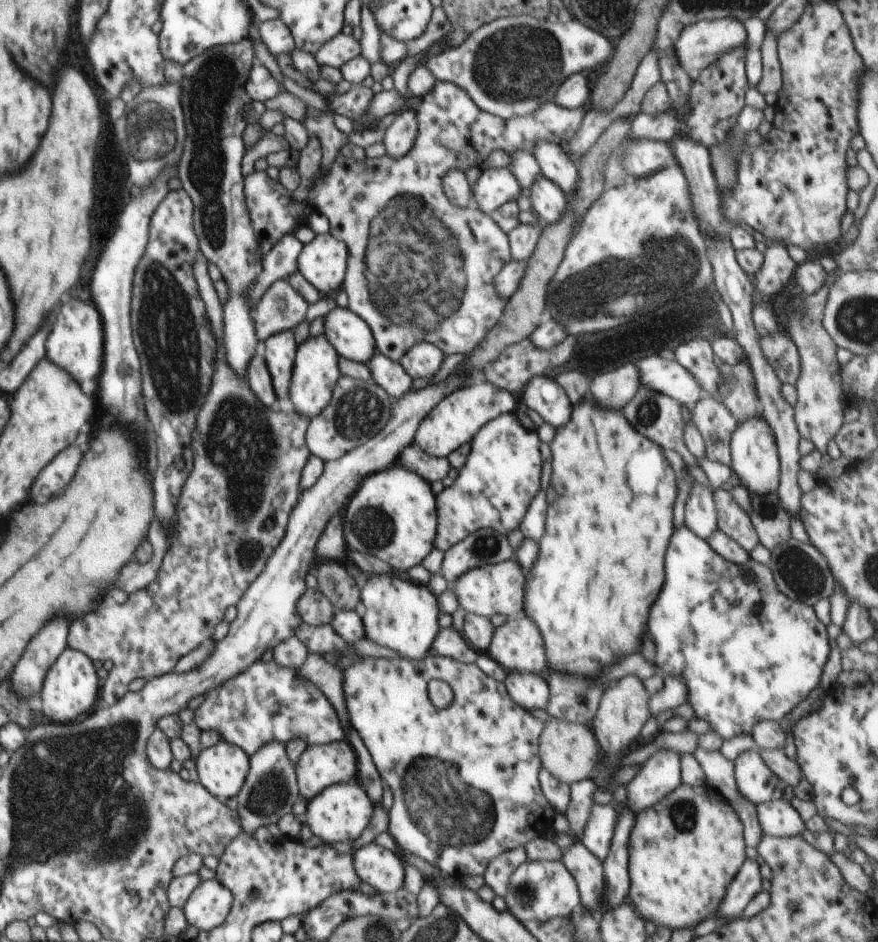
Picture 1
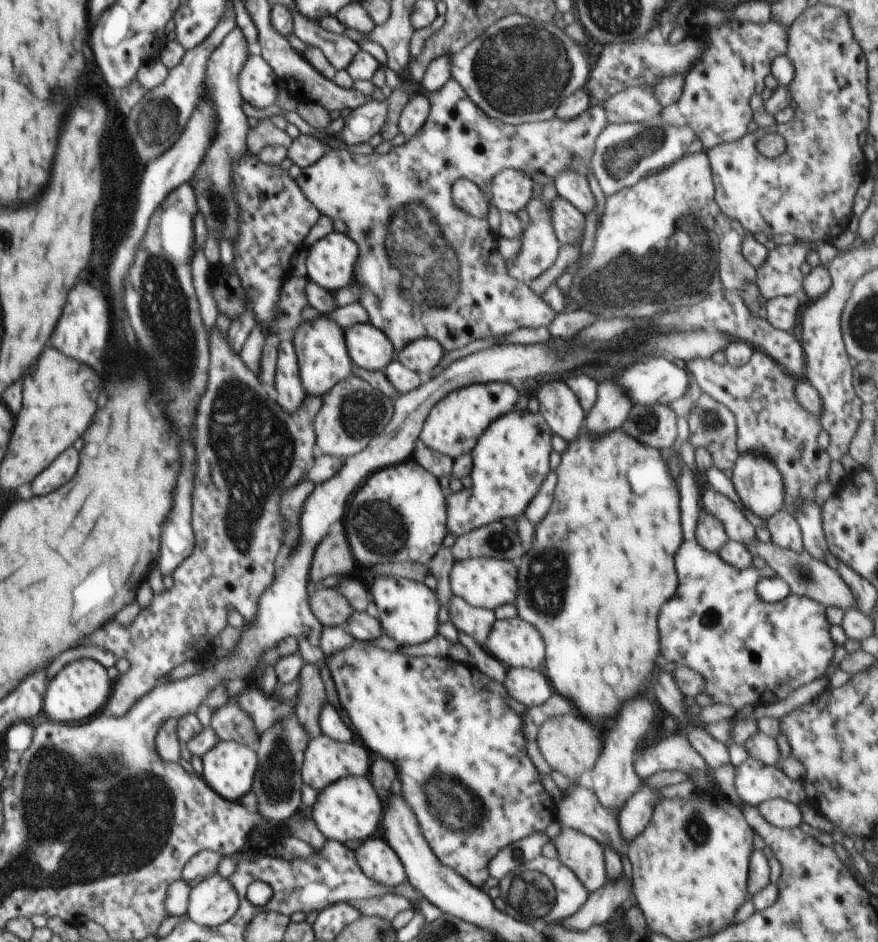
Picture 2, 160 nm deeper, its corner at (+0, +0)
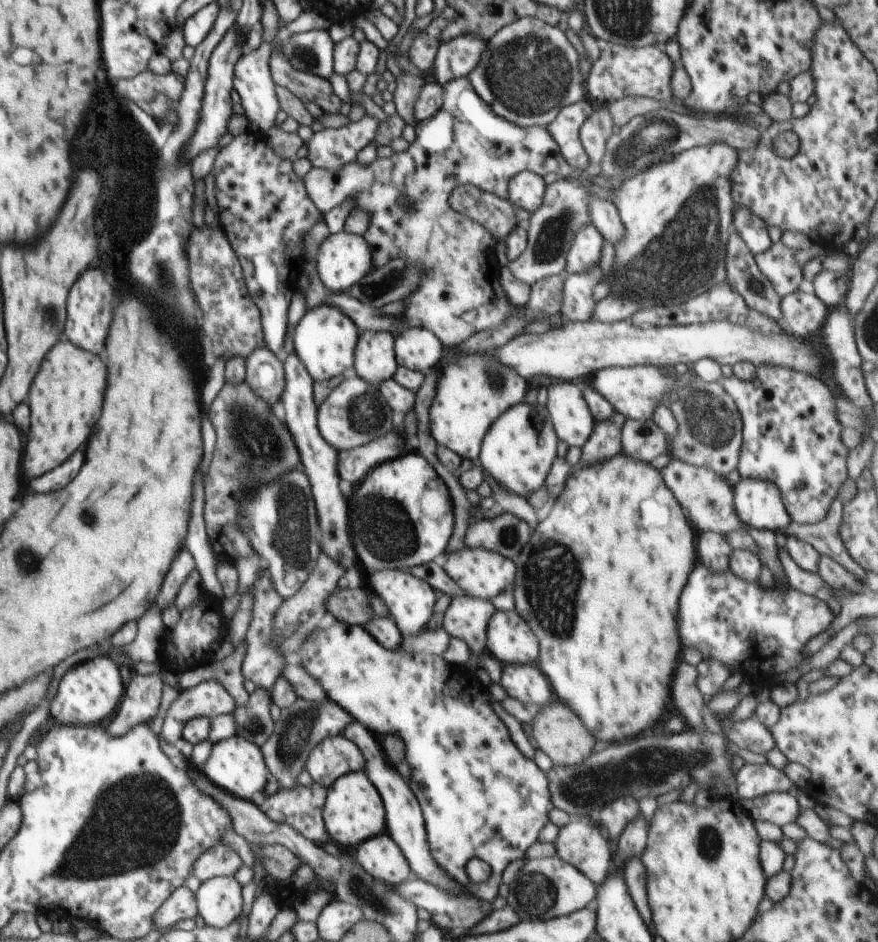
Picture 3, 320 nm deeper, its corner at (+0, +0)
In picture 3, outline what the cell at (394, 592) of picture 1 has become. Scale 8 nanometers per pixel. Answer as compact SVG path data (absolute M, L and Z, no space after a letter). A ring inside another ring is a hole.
M407 569L379 570L373 572L369 579L369 590L378 595L386 604L390 618L396 623L403 636L416 635L424 630L432 616L436 596L434 589Z

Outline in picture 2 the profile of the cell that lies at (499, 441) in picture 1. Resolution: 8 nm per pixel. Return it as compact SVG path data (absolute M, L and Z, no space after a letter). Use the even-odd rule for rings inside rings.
M514 408L514 410L491 422L471 452L473 458L470 474L472 488L463 488L462 491L446 497L447 534L455 534L458 538L475 528L500 521L506 517L516 519L518 515L524 513L530 501L538 494L546 475L551 471L549 460L550 452L552 452L552 443L550 442L552 435L553 432L542 413L533 413L530 409L519 411Z

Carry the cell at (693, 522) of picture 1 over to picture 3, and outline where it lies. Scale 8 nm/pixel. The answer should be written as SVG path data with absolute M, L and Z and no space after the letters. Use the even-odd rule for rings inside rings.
M712 531L701 532L695 547L700 563L712 571L729 570L729 558L733 550L722 534Z

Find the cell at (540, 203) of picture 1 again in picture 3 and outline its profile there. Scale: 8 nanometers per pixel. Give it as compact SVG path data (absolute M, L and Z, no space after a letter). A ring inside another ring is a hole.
M592 224L583 226L577 233L567 254L565 272L568 275L591 271L600 262L605 238Z

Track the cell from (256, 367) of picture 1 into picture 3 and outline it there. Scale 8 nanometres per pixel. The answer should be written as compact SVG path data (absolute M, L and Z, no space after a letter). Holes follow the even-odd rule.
M246 130L224 140L219 146L211 172L214 174L214 192L221 226L243 268L249 295L260 309L266 348L275 354L284 346L289 304L304 273L305 236L322 217L321 210L310 200L305 182L294 172L292 162L280 158L268 146L267 136L260 131Z

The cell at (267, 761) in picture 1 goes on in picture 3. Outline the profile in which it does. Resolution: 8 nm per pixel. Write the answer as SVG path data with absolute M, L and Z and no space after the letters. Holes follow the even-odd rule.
M297 697L294 704L282 709L280 719L273 726L273 733L260 747L270 777L280 782L279 790L292 788L298 782L296 777L305 770L308 757L319 742L326 737L342 734L354 721L350 713L330 698L317 703Z

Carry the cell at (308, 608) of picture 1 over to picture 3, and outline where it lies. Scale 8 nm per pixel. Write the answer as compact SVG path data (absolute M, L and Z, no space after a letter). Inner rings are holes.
M367 586L360 589L343 589L337 587L337 589L326 600L327 611L331 612L334 618L345 622L347 625L360 625L364 627L366 623L376 616L371 607L370 593L371 591Z

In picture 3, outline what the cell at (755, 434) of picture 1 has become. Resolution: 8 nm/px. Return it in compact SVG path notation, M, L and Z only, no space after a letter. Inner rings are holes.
M741 479L733 486L736 514L751 529L784 530L792 520L778 487L763 479Z

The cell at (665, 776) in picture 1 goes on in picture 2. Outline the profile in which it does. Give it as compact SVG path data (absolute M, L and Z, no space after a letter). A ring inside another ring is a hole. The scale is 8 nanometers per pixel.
M643 784L623 806L618 814L620 834L626 843L633 841L648 826L654 805L661 800L656 789Z

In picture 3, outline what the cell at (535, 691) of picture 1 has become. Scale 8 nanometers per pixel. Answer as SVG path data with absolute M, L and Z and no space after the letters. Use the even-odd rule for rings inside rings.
M536 664L503 665L499 684L508 697L527 705L543 706L555 698L549 678Z

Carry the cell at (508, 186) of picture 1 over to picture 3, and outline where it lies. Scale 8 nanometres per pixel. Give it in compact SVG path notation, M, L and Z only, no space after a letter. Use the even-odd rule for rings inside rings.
M522 171L510 179L508 190L502 195L512 204L533 213L543 203L546 187L542 175Z

